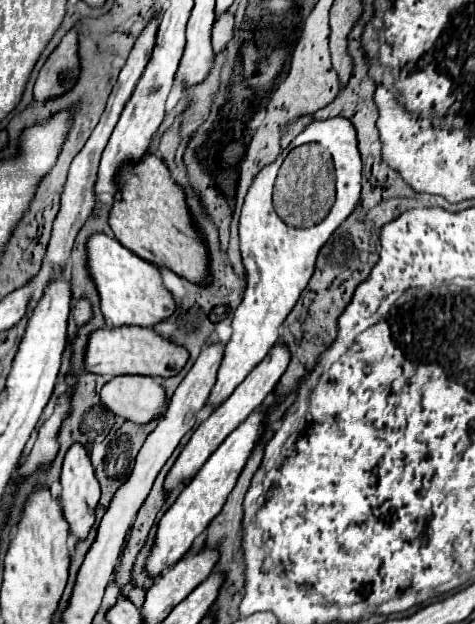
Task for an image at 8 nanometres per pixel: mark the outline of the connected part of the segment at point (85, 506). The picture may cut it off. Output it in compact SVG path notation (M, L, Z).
M73 444L63 460L63 472L61 472L61 486L63 486L63 492L61 492L61 510L63 510L63 516L69 524L69 530L75 538L75 542L81 542L87 538L91 526L95 524L95 508L97 508L97 502L99 502L99 482L95 478L95 472L91 468L91 460L85 452L83 446L77 446Z

